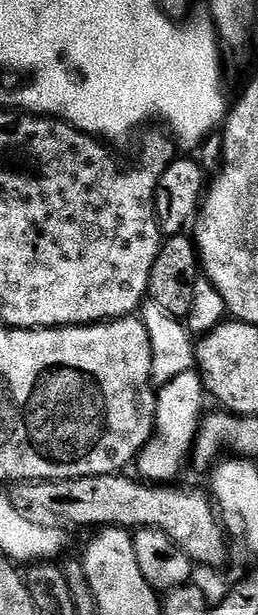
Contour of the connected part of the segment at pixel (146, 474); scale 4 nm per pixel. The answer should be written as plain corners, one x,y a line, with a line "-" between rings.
192,370
180,373
167,385
158,389
156,416
154,418
154,433
147,445
140,451
135,466
138,466
138,475
154,484
171,484
177,480
183,464
188,461
192,453
194,436
205,414
207,395
202,384
201,375

